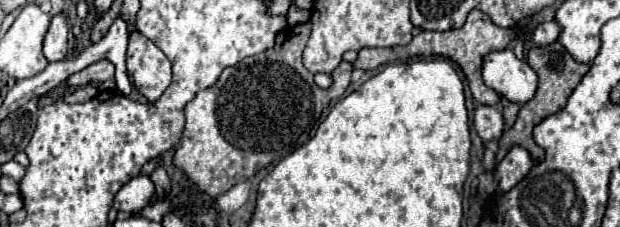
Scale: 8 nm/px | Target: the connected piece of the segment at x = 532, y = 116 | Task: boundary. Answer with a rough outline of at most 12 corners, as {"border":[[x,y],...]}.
{"border":[[559,41],[533,47],[527,63],[539,89],[499,139],[497,159],[521,145],[537,163],[545,151],[533,127],[561,111],[589,65]]}

